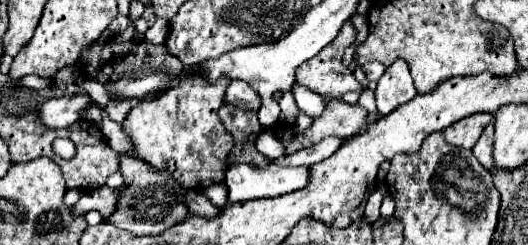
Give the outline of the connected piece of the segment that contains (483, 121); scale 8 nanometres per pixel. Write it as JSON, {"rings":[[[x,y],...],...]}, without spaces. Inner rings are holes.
{"rings":[[[475,113],[469,117],[463,117],[459,123],[453,123],[443,131],[443,135],[449,139],[451,145],[459,145],[465,149],[471,149],[477,139],[481,137],[483,129],[493,121],[491,113]]]}

